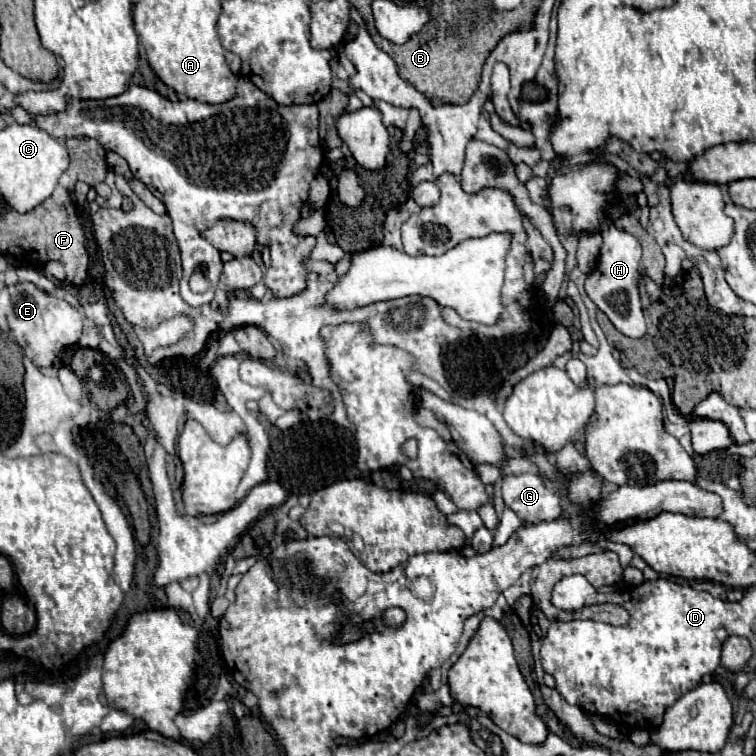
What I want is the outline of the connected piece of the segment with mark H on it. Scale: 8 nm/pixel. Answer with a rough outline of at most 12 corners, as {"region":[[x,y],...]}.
{"region":[[602,217],[586,293],[626,337],[642,337],[640,243]]}

